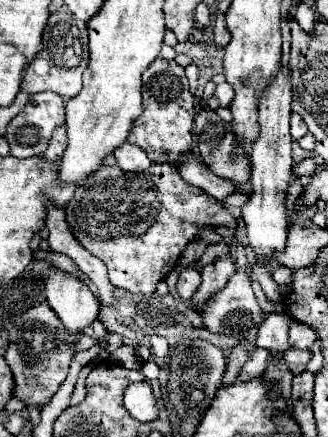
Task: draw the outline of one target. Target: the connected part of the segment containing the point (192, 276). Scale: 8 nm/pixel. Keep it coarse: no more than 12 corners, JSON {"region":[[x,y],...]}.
{"region":[[186,268],[180,272],[176,292],[190,300],[200,286],[200,272]]}

